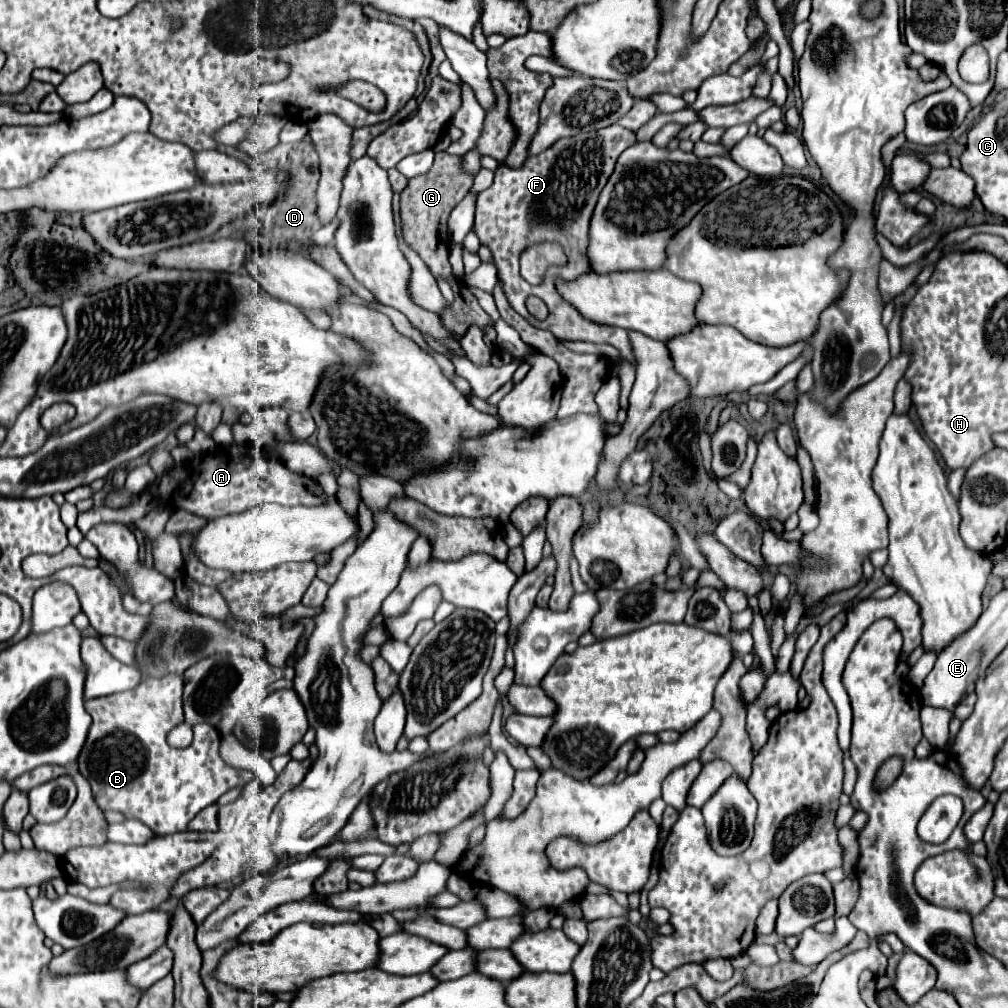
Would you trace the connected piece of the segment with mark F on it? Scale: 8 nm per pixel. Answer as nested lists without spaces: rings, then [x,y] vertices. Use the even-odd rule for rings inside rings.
[[[611,124],[597,132],[583,132],[577,136],[557,140],[557,144],[551,144],[541,154],[529,156],[521,170],[499,166],[495,170],[495,182],[477,196],[477,204],[475,204],[475,232],[481,244],[489,246],[495,258],[499,278],[503,280],[503,290],[513,310],[519,312],[531,326],[549,330],[559,340],[569,340],[569,342],[583,340],[583,342],[595,342],[595,344],[609,344],[617,348],[621,352],[621,358],[629,360],[633,366],[635,366],[635,360],[633,360],[633,348],[631,348],[627,330],[581,320],[581,314],[575,308],[569,308],[565,300],[561,300],[559,292],[555,290],[555,282],[529,286],[529,282],[525,282],[519,274],[519,256],[527,246],[535,242],[545,242],[545,240],[559,242],[565,248],[565,254],[569,258],[569,262],[563,266],[563,278],[575,280],[577,276],[589,272],[591,268],[585,256],[589,216],[593,214],[597,196],[605,186],[605,180],[609,180],[615,168],[617,156],[625,148],[629,148],[629,144],[635,144],[635,142],[637,142],[635,132],[619,124]],[[527,296],[537,296],[547,304],[549,316],[545,320],[537,320],[527,312],[525,308]]]

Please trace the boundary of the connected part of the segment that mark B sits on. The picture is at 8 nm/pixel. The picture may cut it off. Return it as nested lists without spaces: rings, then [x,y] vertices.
[[[163,676],[163,678],[149,678],[149,680],[141,680],[141,682],[139,682],[139,684],[137,684],[137,686],[135,686],[135,688],[133,688],[133,690],[127,690],[127,692],[119,692],[119,694],[111,694],[111,696],[105,696],[105,698],[97,698],[97,700],[87,700],[87,702],[85,702],[85,708],[87,708],[87,712],[89,712],[89,714],[91,714],[91,718],[93,718],[93,724],[91,724],[91,728],[89,728],[89,736],[87,736],[87,742],[85,742],[85,746],[83,746],[83,750],[81,750],[81,756],[79,756],[79,760],[77,760],[77,764],[79,764],[79,772],[81,772],[81,774],[83,774],[83,776],[85,776],[85,778],[87,778],[87,780],[89,780],[89,784],[91,784],[91,788],[93,788],[93,796],[95,796],[95,802],[97,802],[97,806],[99,806],[99,808],[101,808],[101,810],[115,810],[115,812],[123,812],[123,814],[125,814],[125,816],[127,816],[127,818],[133,818],[133,820],[141,820],[141,822],[143,822],[143,824],[147,824],[147,826],[149,826],[149,828],[151,828],[151,830],[153,830],[153,832],[155,832],[155,834],[173,834],[173,832],[181,832],[181,830],[185,830],[185,828],[187,828],[187,824],[189,824],[189,822],[191,822],[191,820],[193,820],[193,818],[195,818],[195,816],[197,816],[197,814],[199,814],[199,812],[201,812],[201,810],[203,810],[203,808],[207,808],[207,806],[211,806],[211,804],[215,804],[215,800],[217,800],[217,798],[219,798],[219,796],[221,796],[221,794],[225,794],[225,792],[227,792],[227,790],[231,790],[231,788],[237,788],[237,786],[243,786],[243,784],[245,784],[245,786],[247,786],[247,784],[249,784],[249,782],[251,782],[251,780],[253,780],[253,774],[251,774],[251,772],[247,772],[247,770],[245,770],[245,782],[243,782],[243,772],[239,772],[239,770],[235,770],[235,768],[231,768],[231,766],[227,766],[227,764],[225,764],[225,762],[223,762],[223,760],[221,760],[221,756],[219,756],[219,733],[220,733],[220,735],[227,735],[227,734],[221,734],[221,732],[217,732],[217,730],[215,730],[215,728],[213,728],[213,726],[209,726],[209,724],[195,724],[195,726],[193,726],[193,742],[191,742],[191,746],[187,746],[187,748],[171,748],[171,746],[169,746],[169,744],[167,744],[167,734],[169,734],[169,730],[171,730],[171,728],[175,728],[175,726],[177,726],[177,724],[181,724],[181,722],[183,722],[183,720],[185,720],[185,718],[183,718],[183,702],[181,702],[181,696],[183,696],[183,684],[181,684],[181,676]]]

